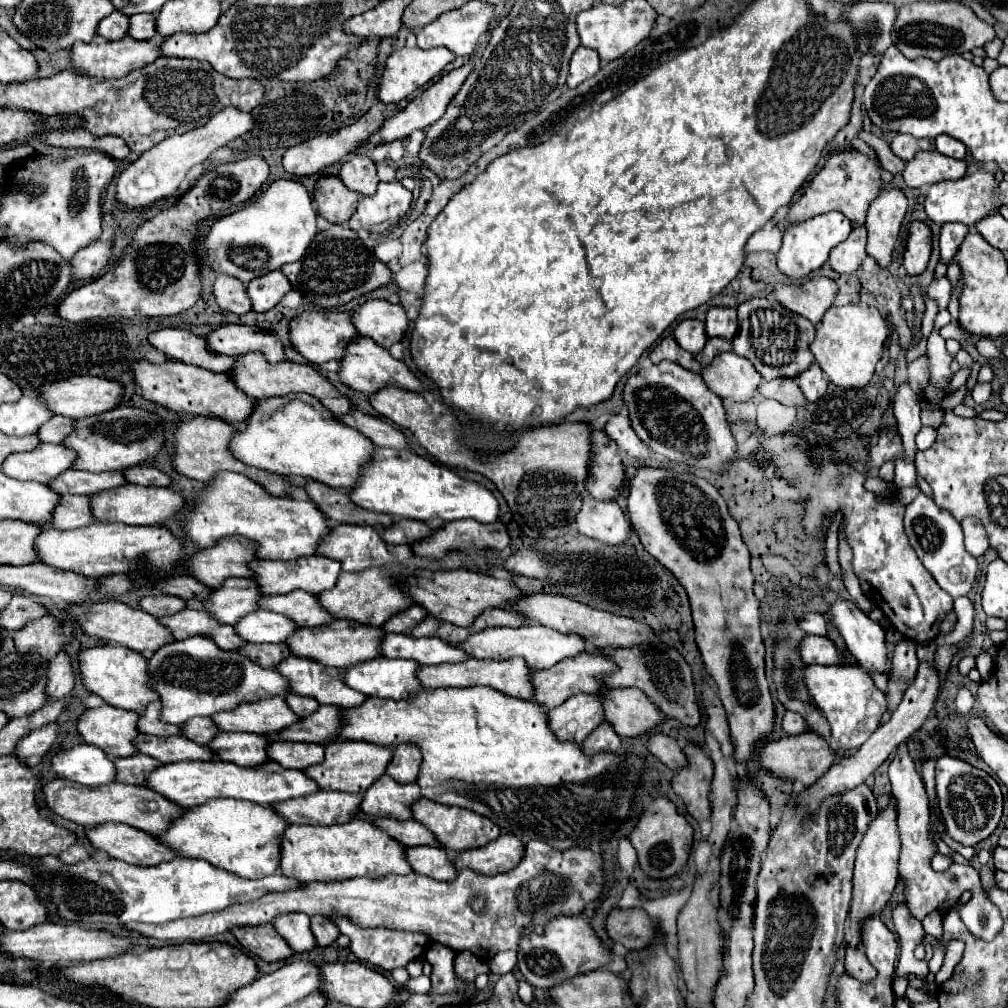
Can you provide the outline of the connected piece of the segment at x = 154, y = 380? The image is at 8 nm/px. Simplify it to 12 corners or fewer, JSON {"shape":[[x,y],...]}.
{"shape":[[138,361],[136,393],[176,413],[242,423],[254,401],[228,375]]}

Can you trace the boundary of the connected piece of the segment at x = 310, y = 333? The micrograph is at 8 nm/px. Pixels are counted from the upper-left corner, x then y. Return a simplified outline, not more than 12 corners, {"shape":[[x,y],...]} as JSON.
{"shape":[[304,311],[290,345],[310,363],[340,359],[356,337],[350,315]]}

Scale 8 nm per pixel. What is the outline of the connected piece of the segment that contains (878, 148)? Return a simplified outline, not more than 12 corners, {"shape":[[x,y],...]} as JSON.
{"shape":[[864,131],[858,137],[876,151],[892,175],[904,171],[904,161],[892,155],[888,143]]}

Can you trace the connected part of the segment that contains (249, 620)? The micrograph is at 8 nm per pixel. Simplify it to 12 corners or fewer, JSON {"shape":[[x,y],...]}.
{"shape":[[256,609],[234,629],[248,643],[284,643],[288,617]]}

